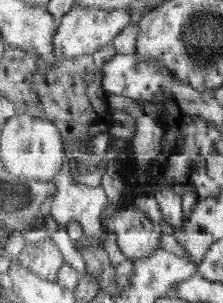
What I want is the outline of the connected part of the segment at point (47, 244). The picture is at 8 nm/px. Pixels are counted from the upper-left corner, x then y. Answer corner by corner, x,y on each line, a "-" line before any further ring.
50,237
38,241
36,246
26,245
17,260
19,265
25,266
38,278
51,282
56,282
56,272
64,266
64,256

